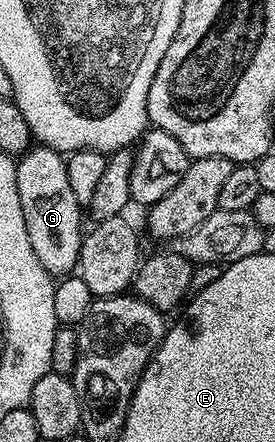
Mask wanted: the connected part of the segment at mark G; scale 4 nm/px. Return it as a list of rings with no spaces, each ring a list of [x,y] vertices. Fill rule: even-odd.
[[[43,145],[29,146],[28,150],[19,156],[16,164],[16,184],[18,185],[18,201],[22,201],[22,217],[26,217],[26,233],[30,233],[30,245],[38,261],[53,277],[64,277],[75,272],[76,262],[80,259],[80,211],[82,204],[74,197],[70,190],[70,177],[66,177],[66,159],[61,152]]]

